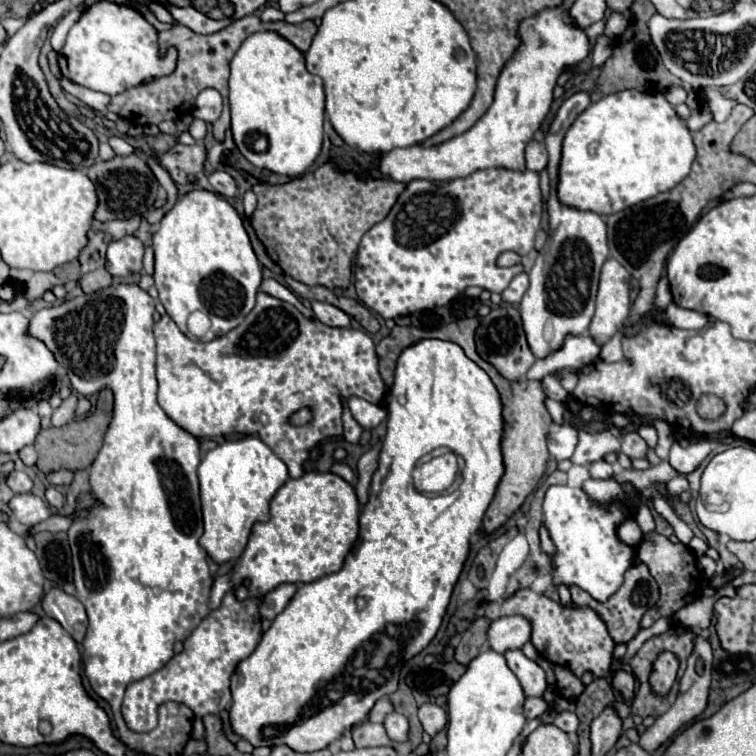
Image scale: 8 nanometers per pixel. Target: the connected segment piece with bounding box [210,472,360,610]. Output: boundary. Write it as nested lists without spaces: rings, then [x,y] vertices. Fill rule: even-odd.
[[[306,472],[296,480],[290,478],[270,502],[270,520],[254,524],[248,546],[240,556],[240,560],[234,564],[234,568],[228,574],[218,576],[214,580],[210,594],[210,610],[220,608],[224,594],[228,592],[232,592],[236,600],[262,598],[284,582],[308,584],[326,574],[340,570],[346,554],[350,552],[352,544],[358,538],[358,512],[360,512],[360,504],[356,500],[356,492],[344,478],[336,474],[322,474],[322,472]]]

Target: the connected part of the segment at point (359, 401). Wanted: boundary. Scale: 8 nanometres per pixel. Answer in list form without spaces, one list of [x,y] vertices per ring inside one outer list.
[[[348,398],[348,408],[354,416],[354,420],[362,426],[362,428],[374,428],[378,426],[384,418],[386,418],[386,408],[380,404],[370,404],[364,398]]]

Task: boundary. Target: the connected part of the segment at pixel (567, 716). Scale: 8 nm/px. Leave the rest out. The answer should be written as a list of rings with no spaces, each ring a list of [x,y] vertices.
[[[564,711],[560,712],[560,714],[554,718],[554,724],[556,724],[560,730],[568,732],[568,734],[576,734],[576,730],[578,730],[579,726],[579,719],[574,712]]]

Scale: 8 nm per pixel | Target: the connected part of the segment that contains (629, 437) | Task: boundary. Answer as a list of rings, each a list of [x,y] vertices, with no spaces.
[[[638,432],[624,434],[624,438],[622,438],[622,452],[624,454],[628,454],[630,458],[644,458],[646,456],[646,450],[648,450],[648,446],[640,438]]]

